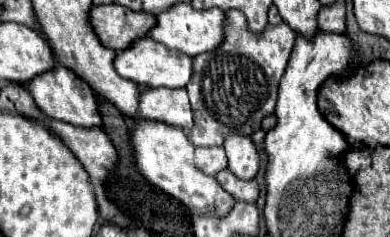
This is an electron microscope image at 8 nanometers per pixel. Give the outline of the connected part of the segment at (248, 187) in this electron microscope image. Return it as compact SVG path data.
M222 170L216 180L220 182L220 186L230 192L236 200L244 200L244 202L256 202L258 200L258 182L256 180L240 180L236 178L230 170Z

